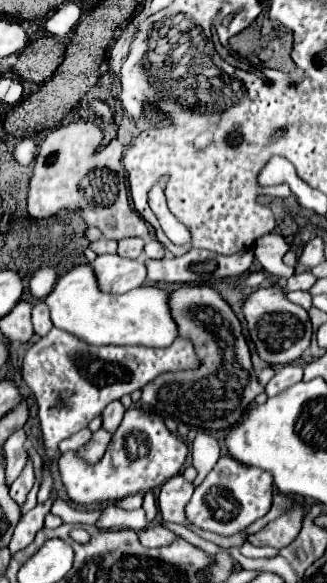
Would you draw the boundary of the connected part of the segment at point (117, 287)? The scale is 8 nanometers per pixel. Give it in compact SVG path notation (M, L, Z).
M99 255L93 263L103 293L127 293L145 283L145 265L121 255Z

